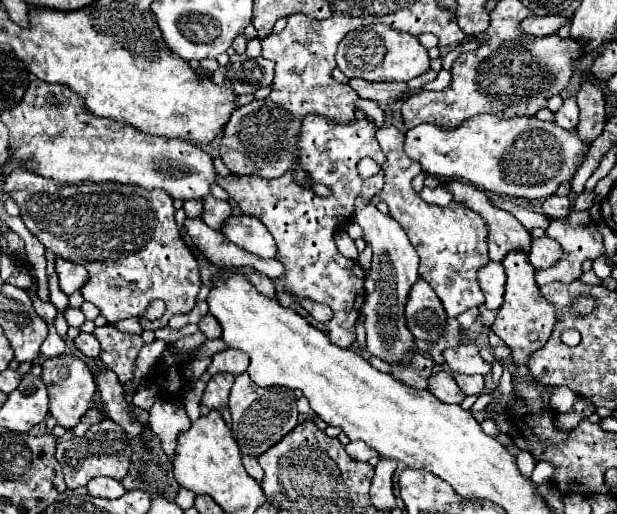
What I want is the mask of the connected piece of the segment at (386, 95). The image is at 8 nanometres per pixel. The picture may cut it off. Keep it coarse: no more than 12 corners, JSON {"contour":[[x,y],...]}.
{"contour":[[349,79],[361,99],[395,103],[407,95],[407,83],[369,83]]}

